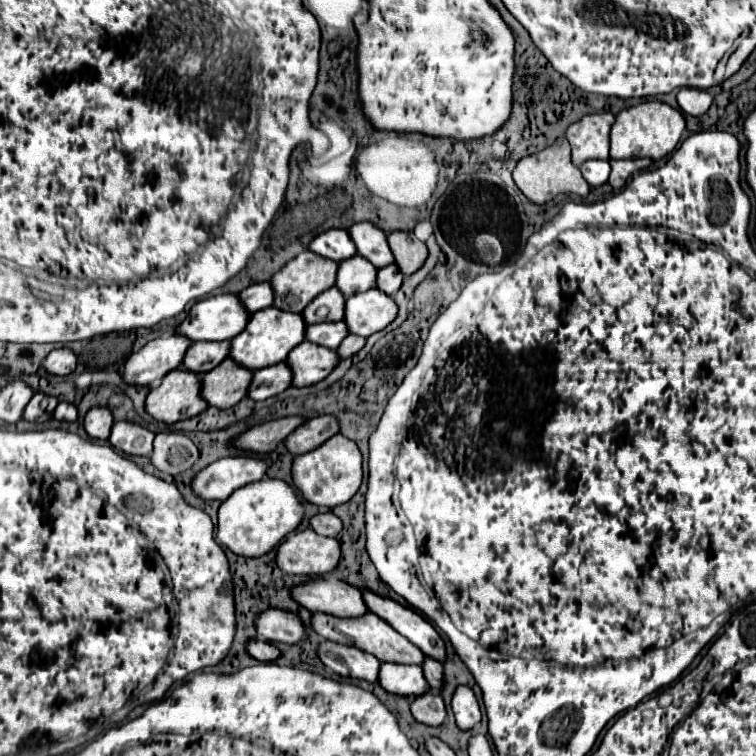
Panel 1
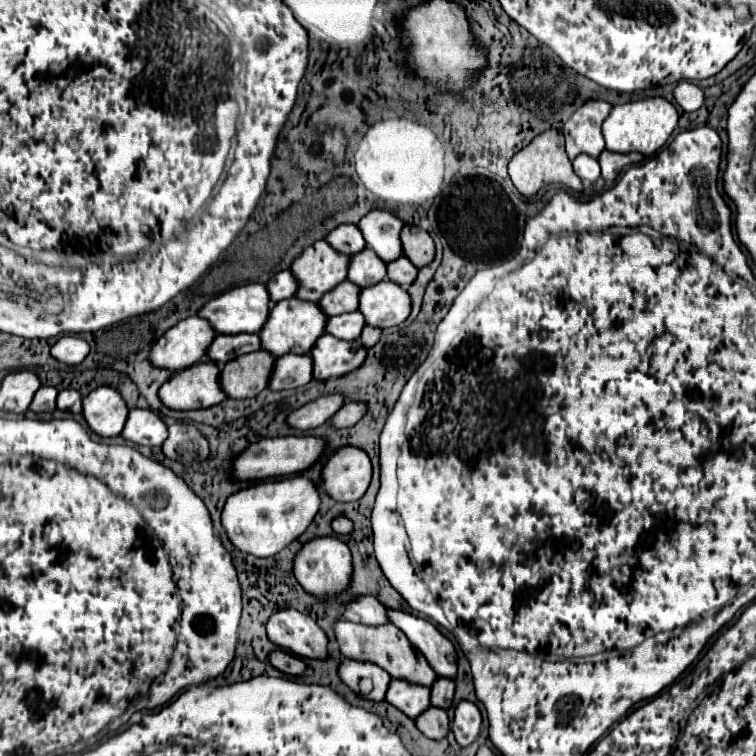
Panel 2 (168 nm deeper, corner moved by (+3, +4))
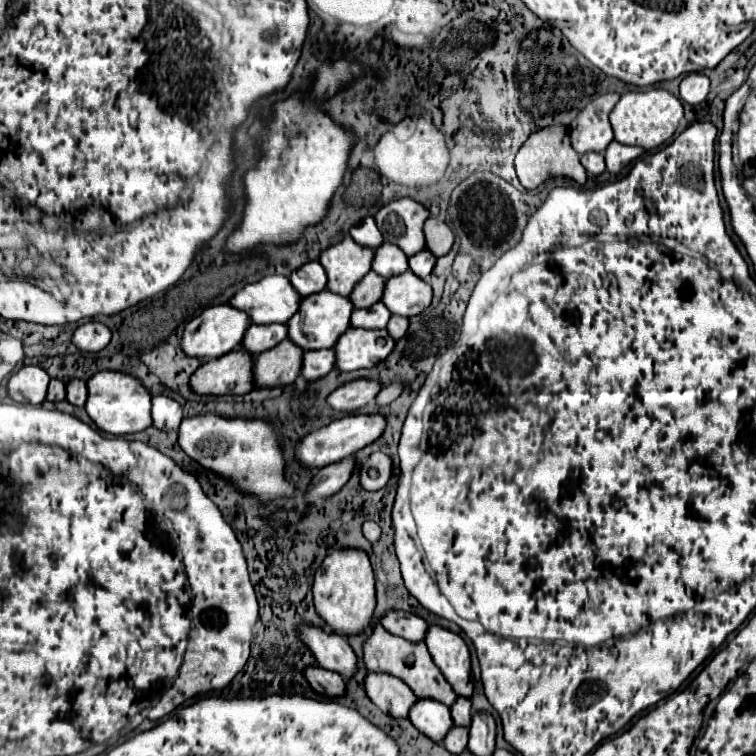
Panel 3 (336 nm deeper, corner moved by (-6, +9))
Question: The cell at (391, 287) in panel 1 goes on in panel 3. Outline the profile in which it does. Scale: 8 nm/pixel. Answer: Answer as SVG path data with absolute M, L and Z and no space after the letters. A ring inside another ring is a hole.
M422 250L410 258L410 270L420 278L428 278L434 264L436 264L436 256L432 256L432 252L428 250Z

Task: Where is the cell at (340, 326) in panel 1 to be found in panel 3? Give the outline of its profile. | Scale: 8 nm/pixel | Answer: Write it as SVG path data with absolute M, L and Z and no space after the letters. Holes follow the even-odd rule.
M376 302L370 308L354 310L354 314L352 314L352 326L356 326L356 328L386 328L390 316L392 314L384 308L384 304Z

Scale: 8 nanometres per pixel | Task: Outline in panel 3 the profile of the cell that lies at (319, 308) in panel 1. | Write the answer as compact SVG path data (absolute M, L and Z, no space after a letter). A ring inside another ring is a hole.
M368 272L350 294L354 308L368 308L376 304L384 294L384 284L386 280L382 276L376 276L376 272Z

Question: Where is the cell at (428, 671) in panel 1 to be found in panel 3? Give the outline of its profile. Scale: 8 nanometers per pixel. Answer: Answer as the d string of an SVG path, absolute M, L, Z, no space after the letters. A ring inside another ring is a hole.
M458 698L456 700L456 706L450 708L452 712L452 720L456 726L464 726L464 728L470 728L470 722L472 722L472 710L470 710L470 700L464 700L464 698Z

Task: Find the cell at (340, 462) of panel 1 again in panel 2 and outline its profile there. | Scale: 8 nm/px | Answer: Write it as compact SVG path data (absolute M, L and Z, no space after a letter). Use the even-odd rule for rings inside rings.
M353 445L331 451L321 469L325 493L335 501L357 501L371 483L369 455Z

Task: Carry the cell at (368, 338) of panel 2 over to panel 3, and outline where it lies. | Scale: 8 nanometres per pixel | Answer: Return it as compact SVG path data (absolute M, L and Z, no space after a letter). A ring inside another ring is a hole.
M392 316L390 318L390 322L388 322L388 332L398 340L398 338L402 338L404 334L406 334L406 330L408 330L408 318L404 318L404 316Z

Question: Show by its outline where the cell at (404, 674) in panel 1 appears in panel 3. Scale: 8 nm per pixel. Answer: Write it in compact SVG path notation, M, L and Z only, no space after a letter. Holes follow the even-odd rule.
M418 700L410 710L410 722L436 744L442 744L454 726L450 708L436 700Z

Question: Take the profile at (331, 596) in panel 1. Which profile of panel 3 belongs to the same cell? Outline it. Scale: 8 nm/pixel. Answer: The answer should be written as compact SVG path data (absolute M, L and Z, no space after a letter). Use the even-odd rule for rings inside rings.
M400 610L386 612L386 616L382 618L382 626L390 634L406 638L408 642L422 642L428 632L428 624L422 618L410 612L400 612Z

